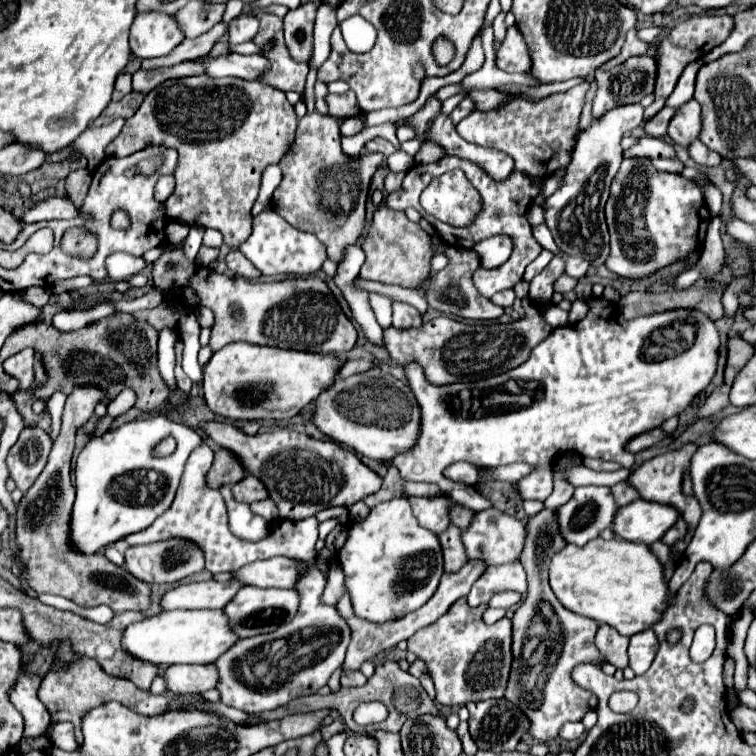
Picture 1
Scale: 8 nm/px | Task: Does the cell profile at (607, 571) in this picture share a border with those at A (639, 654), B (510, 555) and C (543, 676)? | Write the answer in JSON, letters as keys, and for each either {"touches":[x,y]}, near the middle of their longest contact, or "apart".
{"A":{"touches":[640,631]},"B":"apart","C":{"touches":[557,597]}}

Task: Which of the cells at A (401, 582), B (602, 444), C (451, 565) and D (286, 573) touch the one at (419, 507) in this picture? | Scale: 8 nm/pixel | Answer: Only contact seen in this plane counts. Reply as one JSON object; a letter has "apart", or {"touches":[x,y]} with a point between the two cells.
{"A":{"touches":[417,519]},"B":{"touches":[449,496]},"C":{"touches":[445,529]},"D":"apart"}

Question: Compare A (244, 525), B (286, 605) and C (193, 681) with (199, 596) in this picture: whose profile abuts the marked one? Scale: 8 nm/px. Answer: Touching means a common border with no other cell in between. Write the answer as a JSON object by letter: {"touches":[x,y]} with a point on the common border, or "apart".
{"A":"apart","B":{"touches":[233,597]},"C":"apart"}

